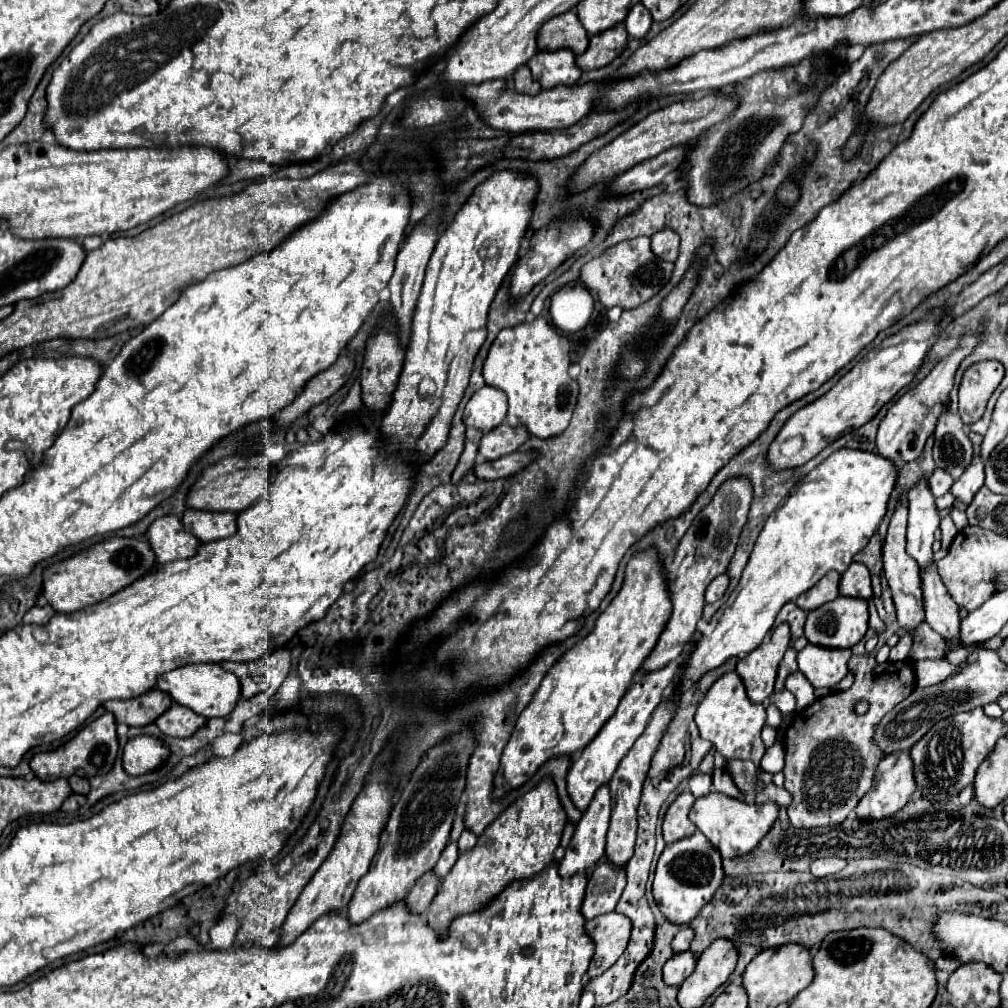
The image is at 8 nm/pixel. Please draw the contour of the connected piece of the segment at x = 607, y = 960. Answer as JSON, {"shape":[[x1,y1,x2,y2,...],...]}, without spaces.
{"shape":[[607,912,605,916,597,916,597,920,587,920,585,930,595,940,597,948,587,972,589,978,593,978,603,974,625,952,631,924,627,916,621,916,619,912]]}

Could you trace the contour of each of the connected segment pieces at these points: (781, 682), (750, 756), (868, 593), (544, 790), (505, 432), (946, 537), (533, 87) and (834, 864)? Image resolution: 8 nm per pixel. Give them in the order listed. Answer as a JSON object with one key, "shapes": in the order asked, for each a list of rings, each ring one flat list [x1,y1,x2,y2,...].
{"shapes":[[[789,648,779,664,779,674,777,674,777,680,775,680,775,692,781,692,785,690,785,678,791,674,791,672,797,672,797,660,795,660,797,652,793,648]],[[737,672,723,674,705,694,695,712,695,724,705,740,709,740,725,760,751,760,760,770,765,746,761,742,761,728,765,724,765,706,747,698,743,680]],[[853,562,845,570,845,574,841,576,839,594,841,596,857,596,857,598,865,598,865,600,869,600,873,596,871,574,869,574,869,570,867,570,865,564]],[[541,780,533,790,507,806,501,816,497,816,497,820,493,820,493,824,481,832,471,850,461,852,429,906,427,922,441,930,455,916,473,912,487,904,509,882,541,872,553,860,553,854,559,848,565,822,565,810,557,800,553,780]],[[503,422,501,426,493,428,489,434,483,436,479,444,479,454,485,456,485,460,497,460,505,454,515,452,527,438,529,438,529,432,523,426,513,428]],[[945,516,945,518,941,520,941,548,943,548,943,550,947,550,947,548,951,546,951,542,953,542,953,538,955,538,955,534,957,534,955,524,951,522,951,518,949,518,949,516]],[[521,66,517,70,517,76,513,76,513,88,521,94,537,94,541,90,541,86,533,80,531,72,527,66]],[[821,858,821,860,815,860,811,864,811,874,817,876,817,878,823,878,823,876,831,876,835,872,841,872,845,868,847,860,845,858]]]}

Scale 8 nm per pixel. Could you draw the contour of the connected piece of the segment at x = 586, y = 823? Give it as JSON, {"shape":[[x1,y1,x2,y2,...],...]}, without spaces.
{"shape":[[603,784,589,808,583,812,579,824,575,826,575,834,565,850,563,860,559,862,561,876,573,876,581,870,593,872,593,866,605,852,605,834,609,828,609,810,611,810,611,796,607,784]]}

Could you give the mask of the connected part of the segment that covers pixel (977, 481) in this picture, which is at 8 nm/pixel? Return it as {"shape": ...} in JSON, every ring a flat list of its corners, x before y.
{"shape":[[975,456,971,466,965,470,965,474,951,486,951,492,957,500,961,500,963,504,969,504,973,500,973,496,977,494,977,490,983,486,983,480,985,480,983,460]]}

